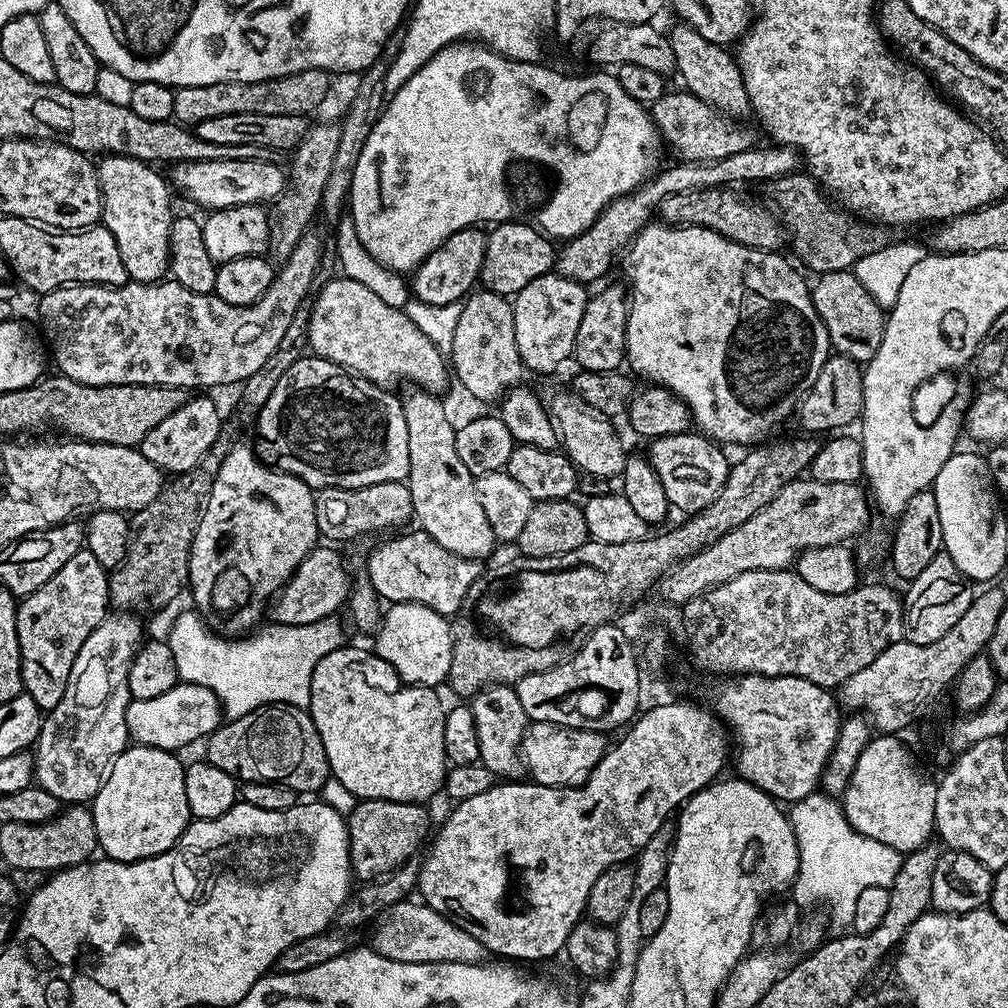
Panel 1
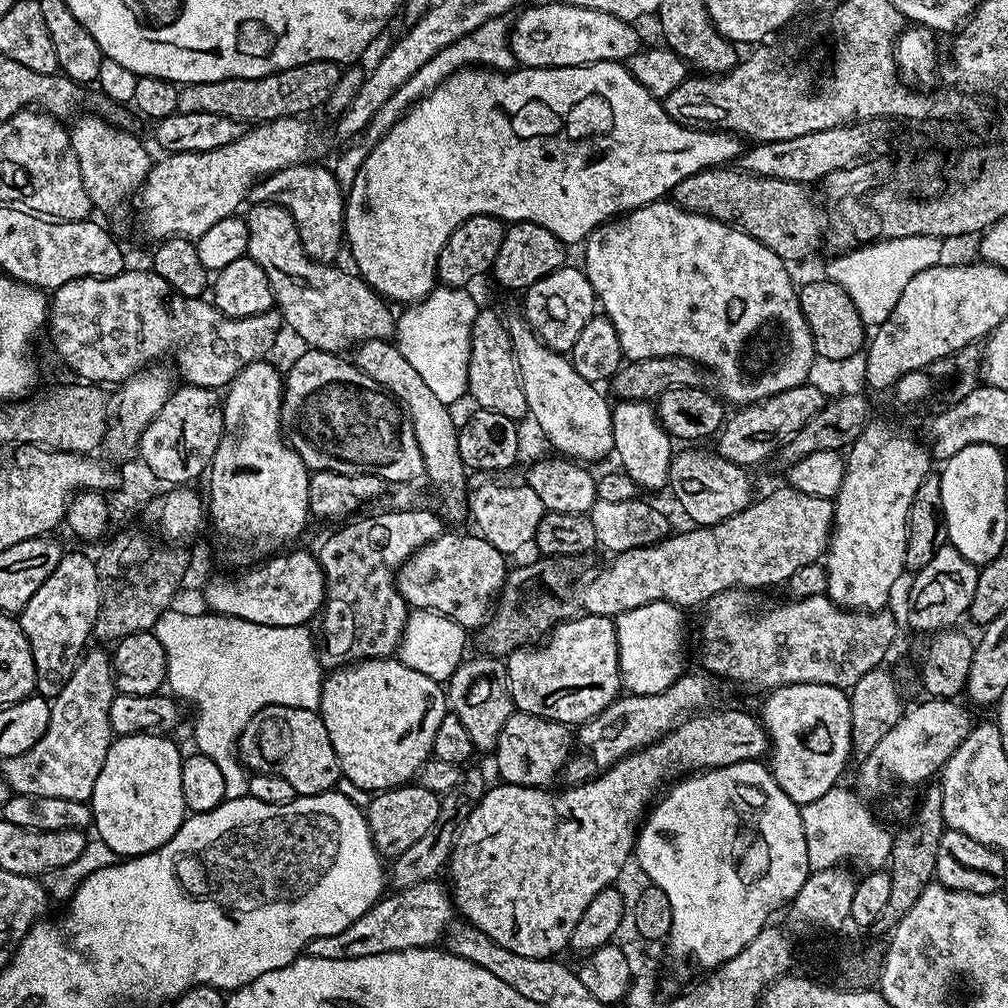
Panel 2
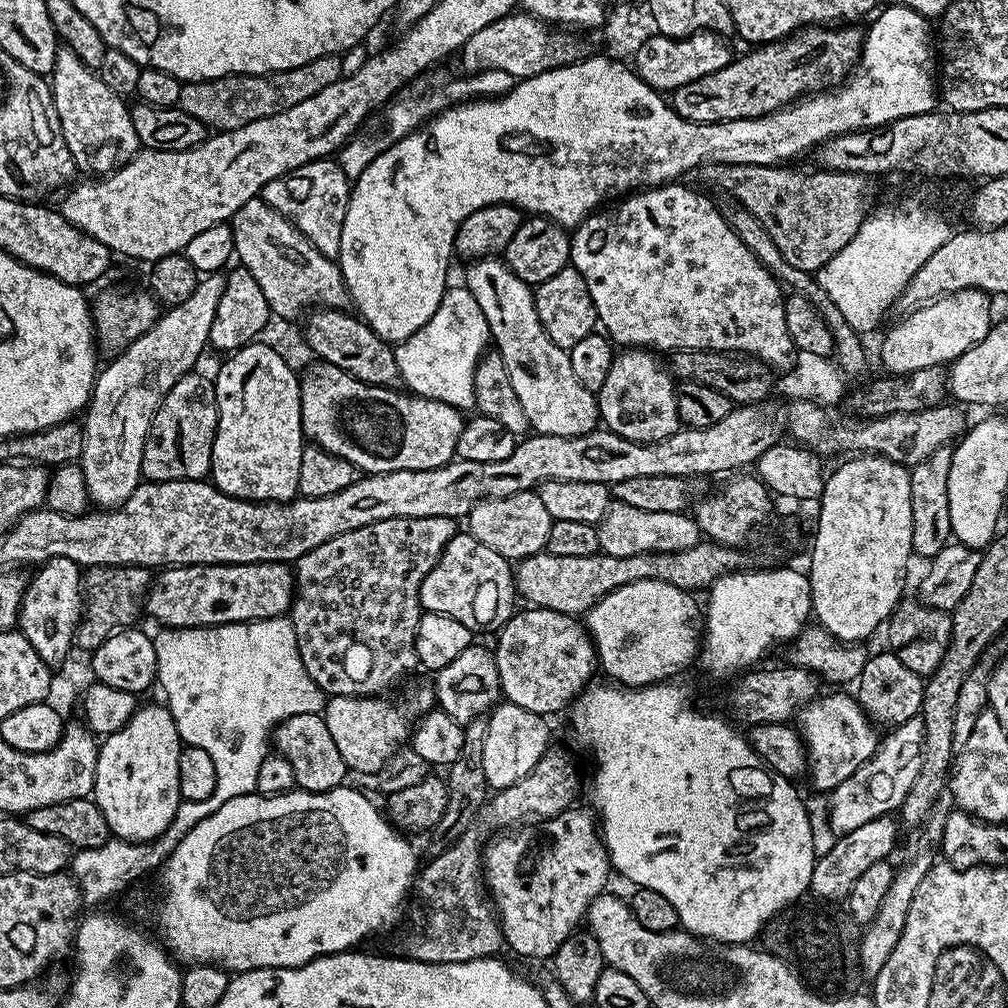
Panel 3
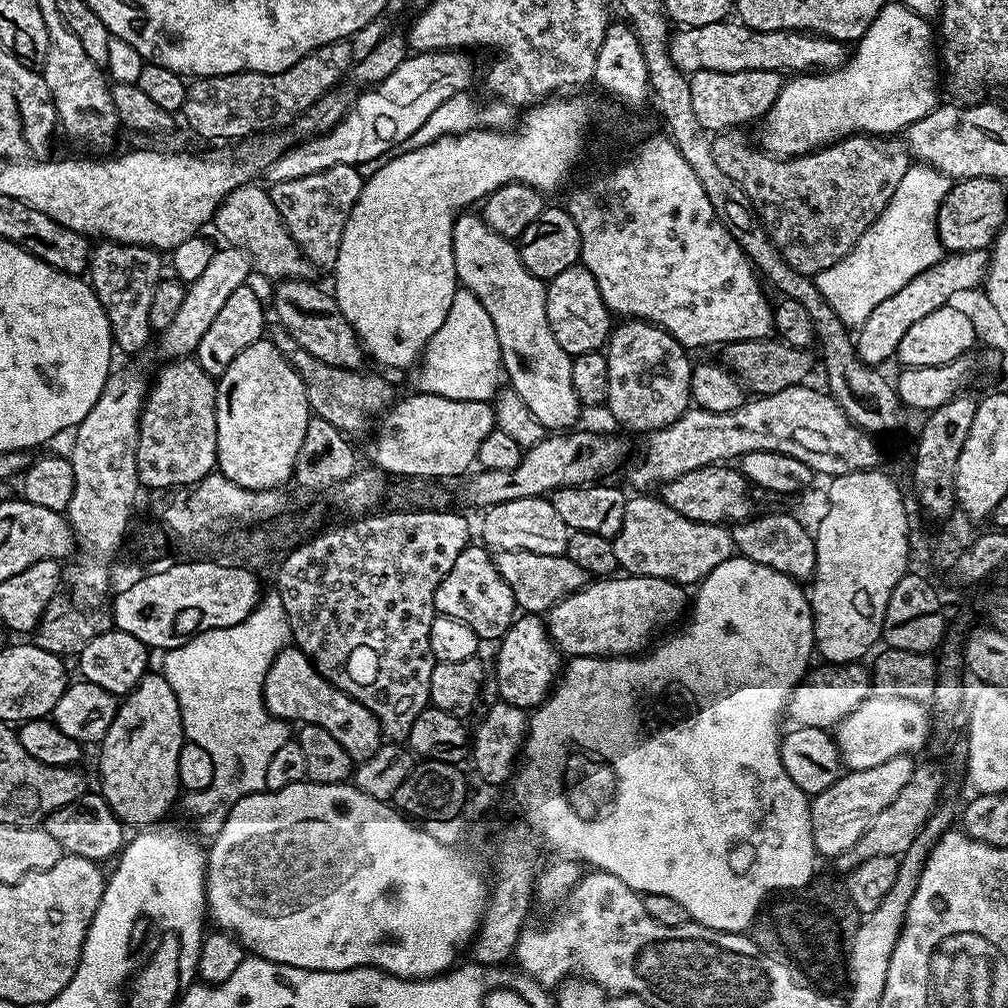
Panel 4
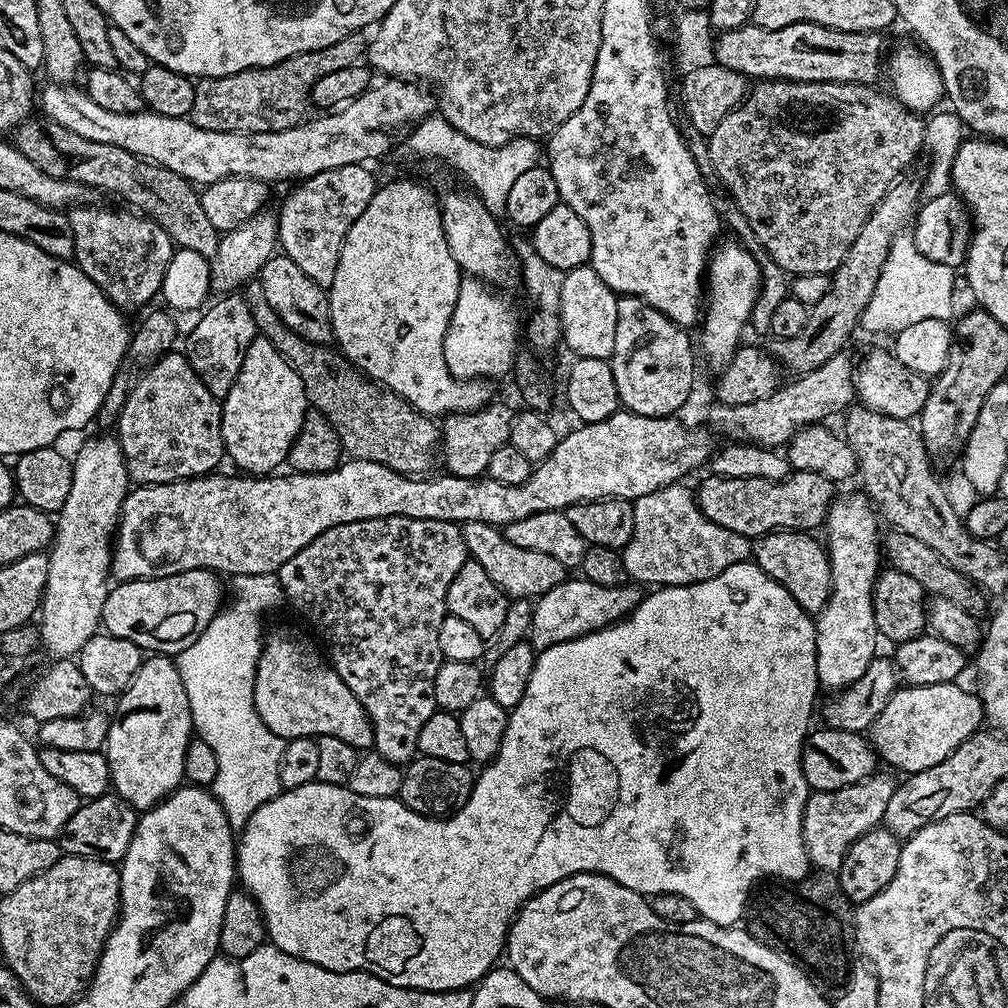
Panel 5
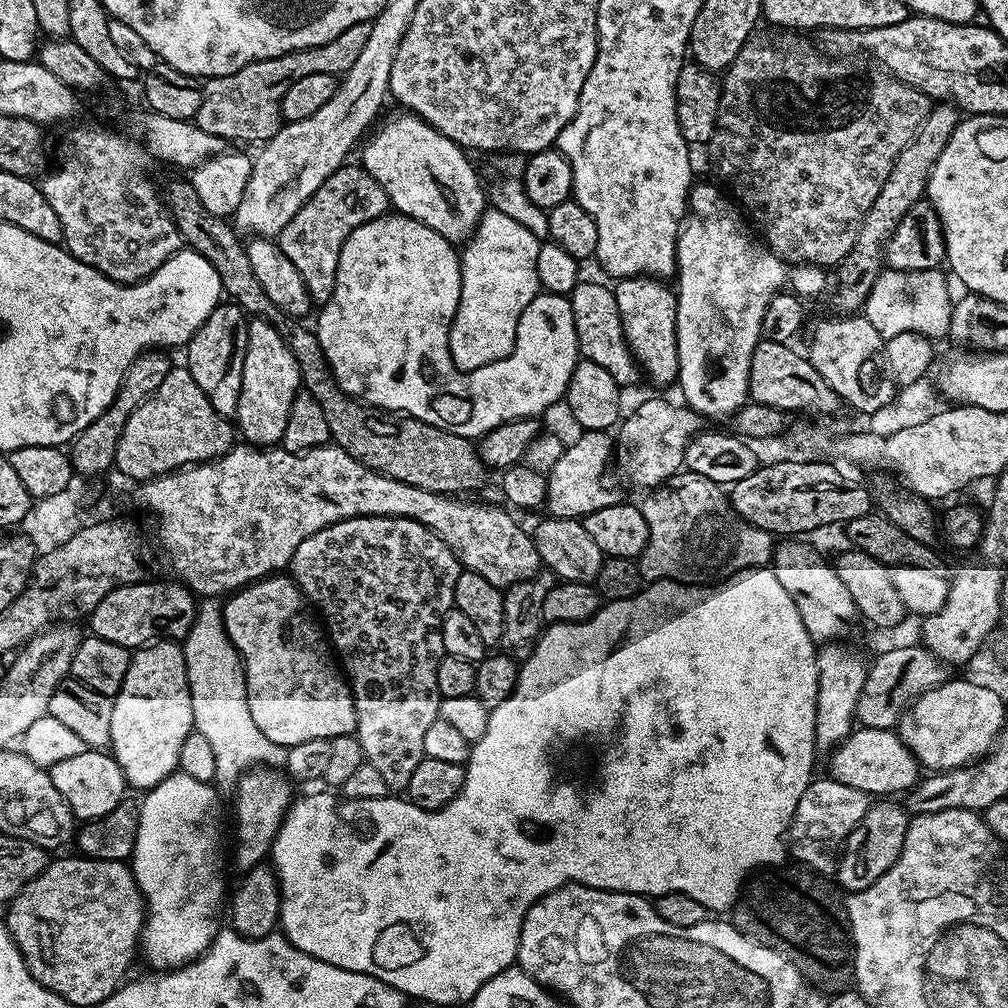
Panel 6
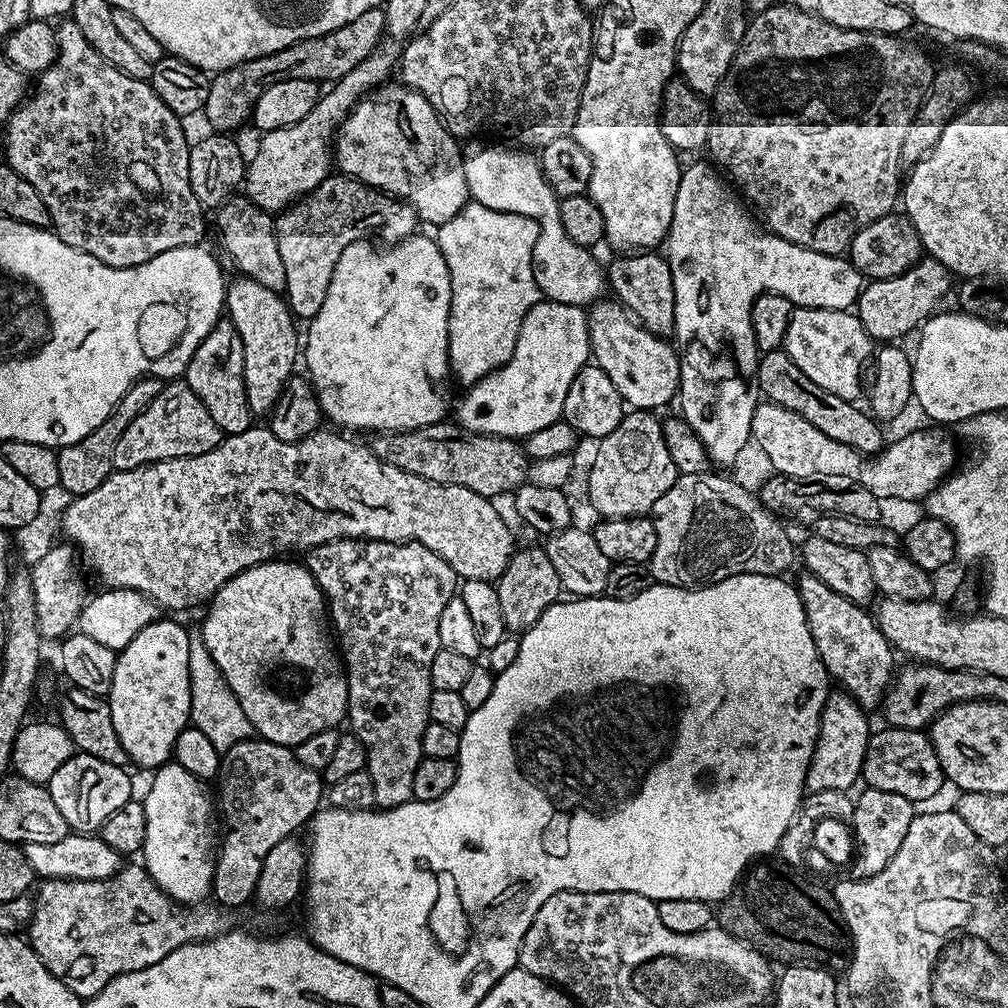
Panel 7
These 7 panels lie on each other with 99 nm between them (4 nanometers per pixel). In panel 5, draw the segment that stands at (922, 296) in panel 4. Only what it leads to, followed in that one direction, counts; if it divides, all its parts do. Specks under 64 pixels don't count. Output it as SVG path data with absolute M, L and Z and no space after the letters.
M841 350L817 370L803 373L793 379L796 381L777 387L766 398L742 404L713 403L710 422L718 433L728 436L727 439L780 448L795 436L798 428L827 421L826 418L840 411L843 413L856 398L853 376L852 356L848 350Z

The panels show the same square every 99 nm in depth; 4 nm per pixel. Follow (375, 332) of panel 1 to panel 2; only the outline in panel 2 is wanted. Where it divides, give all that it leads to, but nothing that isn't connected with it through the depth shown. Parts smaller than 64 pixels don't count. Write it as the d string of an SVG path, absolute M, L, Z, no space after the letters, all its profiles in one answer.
M256 202L251 206L253 208L248 212L248 220L246 216L246 255L258 262L262 270L266 270L266 278L272 287L272 299L275 307L280 307L285 322L308 343L305 345L309 349L317 352L339 353L340 348L347 344L359 345L372 328L372 311L376 308L378 293L355 271L343 272L337 266L317 264L310 259L300 240L300 231L287 207L276 202Z

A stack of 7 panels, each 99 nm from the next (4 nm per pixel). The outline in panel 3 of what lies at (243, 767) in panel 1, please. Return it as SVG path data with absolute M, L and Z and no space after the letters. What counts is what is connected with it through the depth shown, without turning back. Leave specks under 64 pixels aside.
M318 712L294 714L286 718L274 729L274 748L279 755L294 766L296 788L306 792L329 792L332 788L341 787L345 783L344 775L349 775L350 769L338 754L338 745L326 726L323 715Z

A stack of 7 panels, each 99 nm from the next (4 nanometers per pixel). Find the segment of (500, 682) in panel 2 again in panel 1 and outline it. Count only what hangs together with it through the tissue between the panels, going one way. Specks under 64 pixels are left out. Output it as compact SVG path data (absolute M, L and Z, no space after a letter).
M492 684L471 697L470 707L478 730L479 763L492 771L496 778L503 778L508 782L519 781L526 772L520 758L520 743L530 721L526 710L522 710L522 702L518 702L515 687L511 684Z

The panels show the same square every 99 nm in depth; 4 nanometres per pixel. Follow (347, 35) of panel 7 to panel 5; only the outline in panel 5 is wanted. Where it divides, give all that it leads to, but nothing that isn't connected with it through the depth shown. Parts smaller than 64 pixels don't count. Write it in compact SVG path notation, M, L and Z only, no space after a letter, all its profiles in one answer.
M361 28L334 42L334 46L291 56L269 68L247 68L229 76L197 79L190 119L202 130L219 132L281 132L294 128L305 119L304 107L309 107L314 82L334 74L334 70L357 67L365 59L373 35L372 28Z

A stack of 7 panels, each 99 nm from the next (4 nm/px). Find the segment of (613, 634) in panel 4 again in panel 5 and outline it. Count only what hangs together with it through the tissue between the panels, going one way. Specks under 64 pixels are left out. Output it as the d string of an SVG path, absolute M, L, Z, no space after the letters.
M566 578L553 590L540 596L531 609L529 643L535 651L541 652L562 642L577 640L598 629L607 628L612 623L624 619L640 604L643 589L636 584L618 587L599 586L583 578Z

